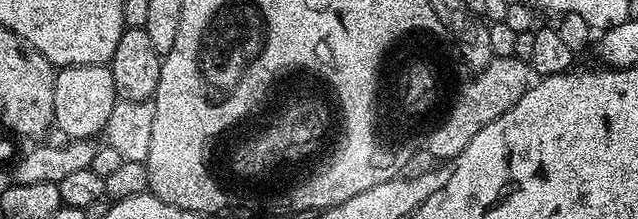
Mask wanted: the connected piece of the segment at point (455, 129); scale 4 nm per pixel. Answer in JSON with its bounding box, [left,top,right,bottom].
[430,55,532,161]

